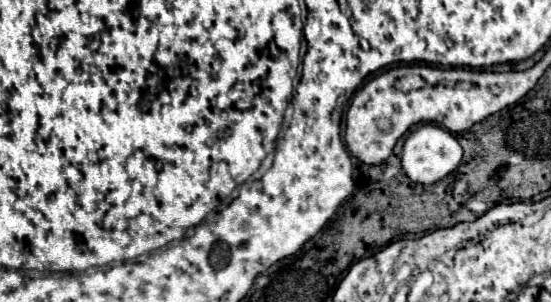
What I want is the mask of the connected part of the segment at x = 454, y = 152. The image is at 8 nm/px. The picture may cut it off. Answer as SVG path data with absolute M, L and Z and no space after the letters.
M422 125L420 129L412 131L410 137L404 141L402 151L402 169L410 181L420 185L430 185L452 173L462 161L462 147L454 139L454 135L438 125Z

